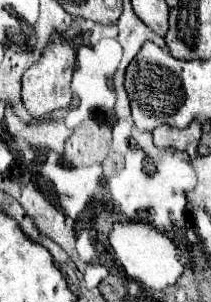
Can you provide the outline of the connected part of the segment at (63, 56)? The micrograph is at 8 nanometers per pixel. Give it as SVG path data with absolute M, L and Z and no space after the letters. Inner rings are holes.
M61 34L53 38L53 42L45 48L43 56L23 74L21 78L21 100L31 118L47 116L55 110L63 110L71 104L71 76L75 70L75 50L71 42L67 42Z

